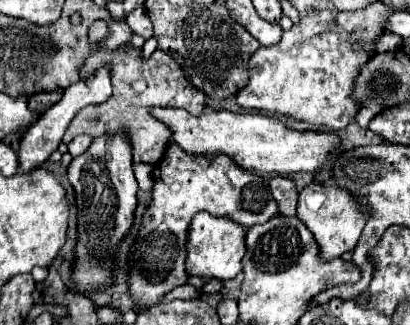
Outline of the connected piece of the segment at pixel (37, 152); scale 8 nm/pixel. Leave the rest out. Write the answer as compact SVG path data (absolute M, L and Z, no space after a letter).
M102 67L98 69L94 75L90 75L88 79L80 79L78 83L70 85L68 89L64 89L62 93L62 99L52 105L34 125L30 125L30 129L26 131L26 135L22 137L20 141L20 151L18 151L18 161L20 161L20 169L24 173L32 171L32 169L38 169L40 165L44 165L44 161L48 161L48 157L58 149L62 137L64 137L64 131L68 127L68 123L74 119L74 115L86 107L86 105L94 105L94 103L104 103L108 101L112 95L112 85L110 85L110 69Z

